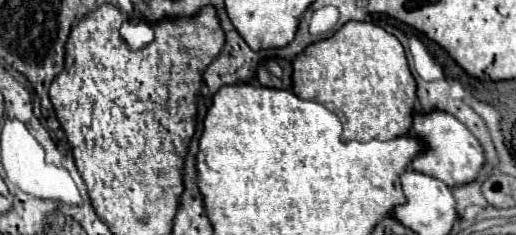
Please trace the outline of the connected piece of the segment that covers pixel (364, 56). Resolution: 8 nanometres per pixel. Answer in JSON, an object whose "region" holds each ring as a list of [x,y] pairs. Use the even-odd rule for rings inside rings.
{"region":[[[349,21],[329,39],[309,45],[293,61],[293,93],[331,109],[343,123],[345,141],[389,141],[409,133],[415,79],[395,35],[373,23]]]}

